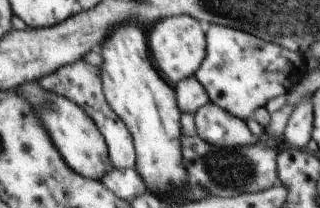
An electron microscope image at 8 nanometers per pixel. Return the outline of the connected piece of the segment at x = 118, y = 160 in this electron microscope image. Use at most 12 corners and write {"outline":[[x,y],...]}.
{"outline":[[62,66],[40,87],[72,100],[104,136],[114,168],[135,168],[131,131],[107,102],[99,67]]}

